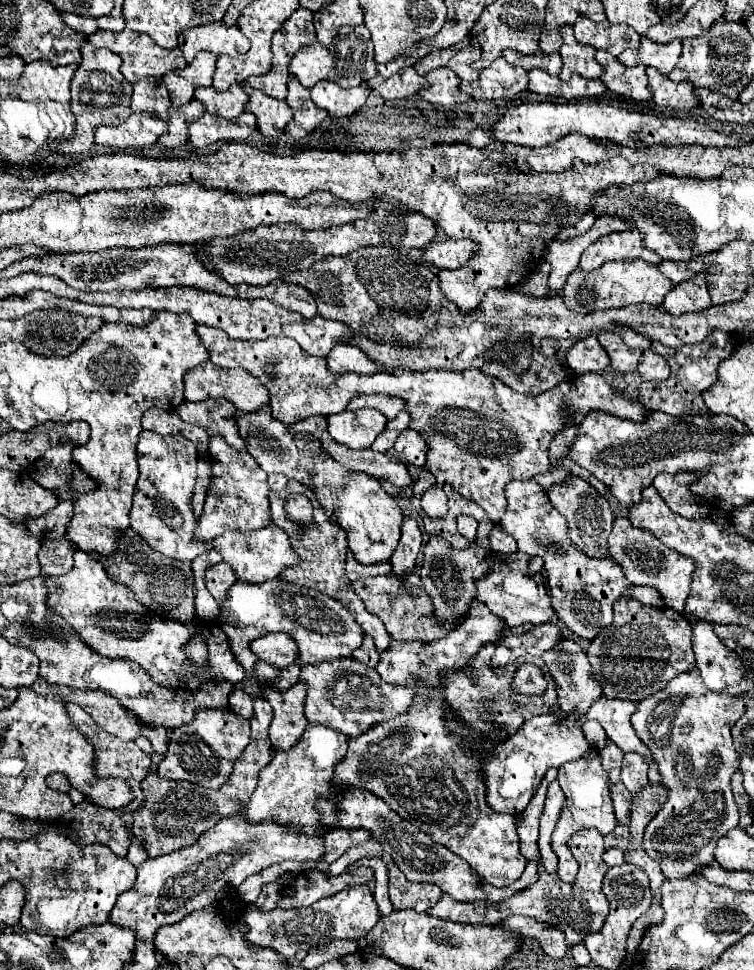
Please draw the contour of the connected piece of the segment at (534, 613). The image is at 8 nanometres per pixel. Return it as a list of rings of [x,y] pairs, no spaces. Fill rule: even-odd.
[[[523,552],[512,554],[495,554],[494,566],[490,572],[476,582],[478,586],[478,600],[484,602],[494,614],[498,614],[510,628],[522,626],[524,622],[530,624],[544,624],[552,618],[554,610],[550,603],[550,596],[546,594],[546,584],[541,573],[530,574],[528,564],[530,556]]]

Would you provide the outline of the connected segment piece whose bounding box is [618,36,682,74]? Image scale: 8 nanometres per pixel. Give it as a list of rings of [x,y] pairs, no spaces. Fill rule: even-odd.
[[[642,36],[640,46],[636,50],[624,50],[618,56],[618,60],[626,66],[644,64],[644,66],[658,68],[662,74],[670,74],[678,62],[680,52],[682,52],[682,42],[678,42],[678,40],[660,44],[660,42],[654,42],[646,36]]]

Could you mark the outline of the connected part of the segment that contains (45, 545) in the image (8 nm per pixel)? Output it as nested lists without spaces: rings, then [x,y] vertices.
[[[56,538],[50,542],[42,542],[38,560],[42,566],[42,576],[60,576],[70,572],[72,568],[74,548],[66,538]]]

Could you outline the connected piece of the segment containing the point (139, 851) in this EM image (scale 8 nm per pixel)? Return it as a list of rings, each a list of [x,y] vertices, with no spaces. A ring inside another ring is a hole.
[[[130,838],[130,850],[128,850],[128,862],[132,862],[134,866],[138,866],[138,864],[142,864],[146,858],[148,858],[148,854],[146,854],[146,848],[144,848],[144,844],[142,842],[138,842],[138,838]]]

